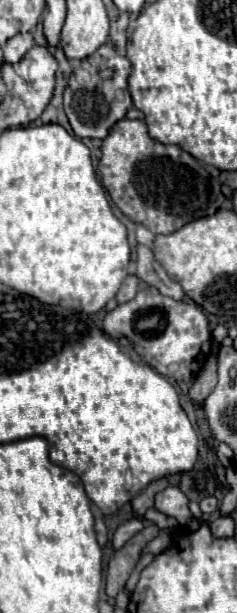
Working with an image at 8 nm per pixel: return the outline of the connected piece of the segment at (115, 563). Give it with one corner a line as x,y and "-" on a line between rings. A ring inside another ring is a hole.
150,524
142,532
138,532
134,538
130,538
126,542
126,546
114,554
114,558
108,564
108,578
106,578
108,596
116,596
120,590
124,590
126,580
128,580
130,572
134,570
134,566
138,564
144,546
150,540
154,540
156,536
158,536
158,526

